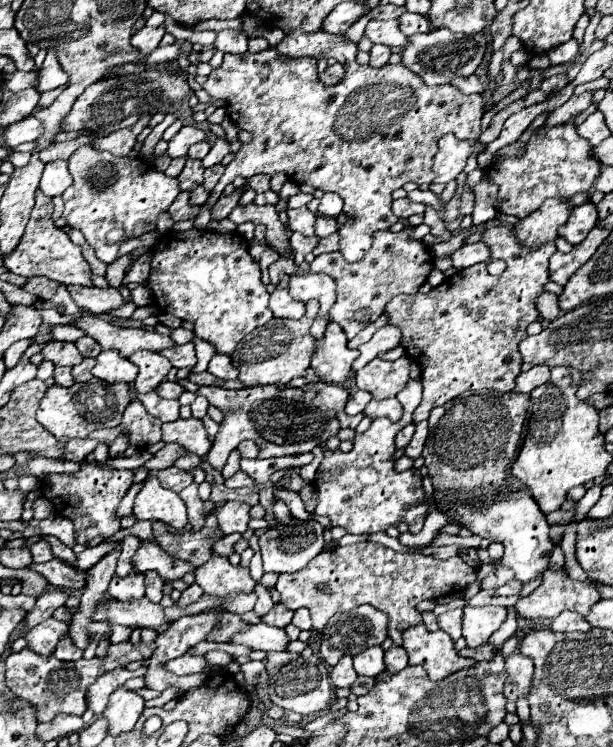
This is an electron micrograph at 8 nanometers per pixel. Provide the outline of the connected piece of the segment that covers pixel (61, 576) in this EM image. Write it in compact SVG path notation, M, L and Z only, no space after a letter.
M55 558L45 564L31 564L31 570L39 572L41 576L47 576L47 582L51 586L63 588L63 590L81 590L87 584L89 574L87 572L77 572L75 568L67 566L63 560Z

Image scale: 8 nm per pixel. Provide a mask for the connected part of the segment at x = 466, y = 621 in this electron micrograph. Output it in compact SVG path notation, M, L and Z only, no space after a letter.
M483 606L483 608L463 608L463 638L469 648L485 644L495 630L505 622L507 610L503 606Z

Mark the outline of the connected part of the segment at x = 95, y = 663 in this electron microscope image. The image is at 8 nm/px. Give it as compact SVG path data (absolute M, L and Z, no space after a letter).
M119 642L119 644L111 644L107 648L107 654L103 658L93 658L93 660L75 660L75 662L63 662L57 660L55 656L41 656L37 652L33 652L31 648L23 648L21 652L13 652L7 656L5 664L7 664L7 686L11 688L11 692L17 698L29 700L29 704L35 708L35 720L37 722L49 722L53 720L57 714L71 714L71 716L81 716L87 710L87 688L105 672L111 672L115 668L123 668L129 662L147 662L153 652L155 652L155 644L131 644L127 642Z

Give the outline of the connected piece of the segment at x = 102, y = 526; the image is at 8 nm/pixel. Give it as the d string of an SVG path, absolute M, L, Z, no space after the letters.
M85 458L81 462L81 470L75 474L49 474L45 482L39 482L39 494L53 502L59 516L65 516L73 522L77 544L85 544L95 536L111 538L121 530L121 524L115 518L115 508L131 488L133 474L133 470L107 468L99 466L93 458Z

